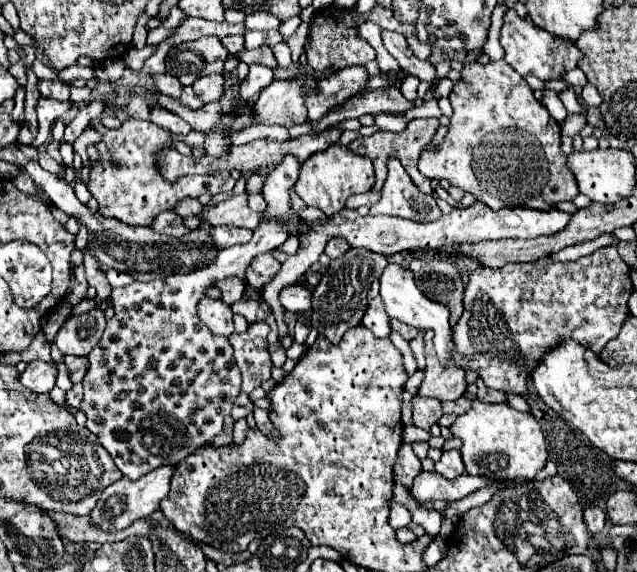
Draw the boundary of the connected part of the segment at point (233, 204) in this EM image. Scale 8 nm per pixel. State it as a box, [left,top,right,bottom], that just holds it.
[197,194,261,230]

